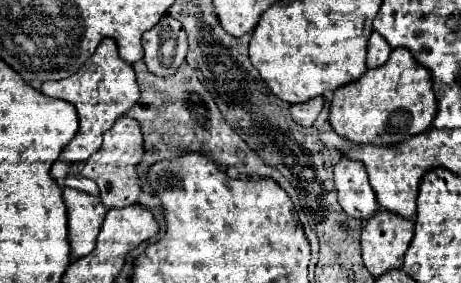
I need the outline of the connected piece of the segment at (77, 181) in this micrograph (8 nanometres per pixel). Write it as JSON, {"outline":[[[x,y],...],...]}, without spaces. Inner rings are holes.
{"outline":[[[67,178],[67,180],[65,180],[65,186],[75,188],[75,190],[81,190],[81,192],[87,192],[87,194],[99,196],[99,188],[95,186],[95,182],[85,180],[85,178]]]}

